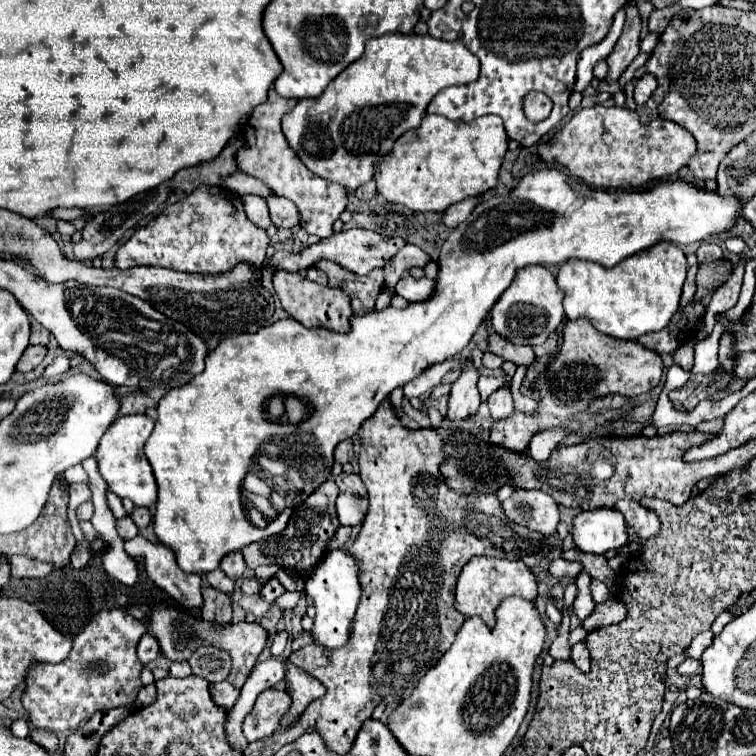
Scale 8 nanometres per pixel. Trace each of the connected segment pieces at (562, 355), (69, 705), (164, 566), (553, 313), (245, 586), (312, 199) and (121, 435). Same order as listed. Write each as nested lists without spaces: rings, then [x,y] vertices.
[[[588,319],[568,321],[564,327],[564,341],[560,351],[550,361],[546,369],[546,381],[538,381],[540,389],[540,409],[536,417],[514,411],[504,421],[492,421],[490,443],[498,447],[508,447],[508,451],[524,451],[538,429],[556,427],[568,423],[574,415],[582,413],[586,405],[604,395],[624,395],[638,397],[652,391],[664,373],[662,359],[656,351],[644,349],[634,341],[620,341],[608,335],[600,335]]]
[[[104,609],[74,637],[72,651],[62,663],[36,663],[28,671],[28,687],[22,697],[32,727],[54,733],[72,731],[100,709],[132,705],[142,687],[140,671],[144,665],[136,657],[136,645],[144,633],[142,621],[122,609]]]
[[[136,535],[134,539],[124,543],[124,549],[128,555],[142,555],[146,559],[144,569],[148,577],[160,589],[164,589],[176,605],[184,609],[202,607],[204,599],[200,575],[184,573],[168,547],[160,543],[150,543],[142,535]]]
[[[524,267],[512,287],[504,291],[504,295],[492,307],[492,331],[510,343],[520,345],[542,345],[552,331],[564,321],[562,309],[562,293],[556,285],[556,277],[548,267]]]
[[[250,577],[250,579],[244,579],[242,581],[242,593],[244,595],[256,595],[260,593],[260,589],[266,585],[266,581],[258,581],[256,577]]]
[[[270,89],[268,101],[254,109],[250,121],[242,131],[246,145],[242,147],[242,151],[238,151],[238,163],[244,173],[264,181],[274,191],[274,195],[296,197],[296,207],[300,209],[300,225],[310,235],[318,235],[320,239],[324,239],[332,235],[332,225],[346,209],[348,195],[344,187],[336,183],[328,183],[322,177],[314,175],[310,169],[306,169],[306,165],[298,159],[298,155],[288,147],[286,137],[280,129],[280,121],[282,115],[296,105],[296,101],[298,99],[284,99],[276,95],[274,89]]]
[[[148,415],[118,417],[112,423],[112,427],[108,427],[96,449],[98,469],[108,483],[108,489],[112,489],[120,499],[128,497],[134,505],[140,507],[152,507],[156,503],[156,493],[158,493],[152,467],[144,455],[144,443],[152,435],[152,429],[154,421]]]

